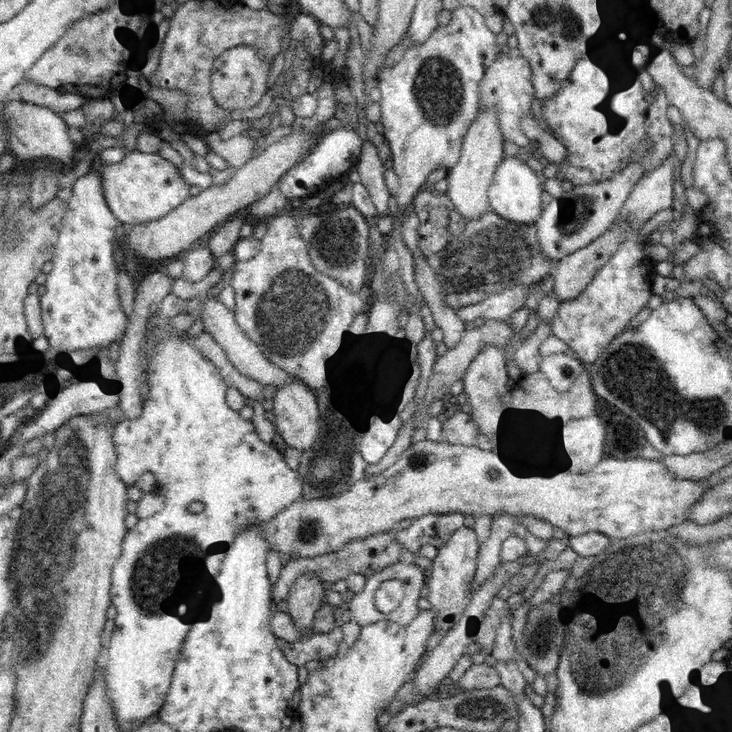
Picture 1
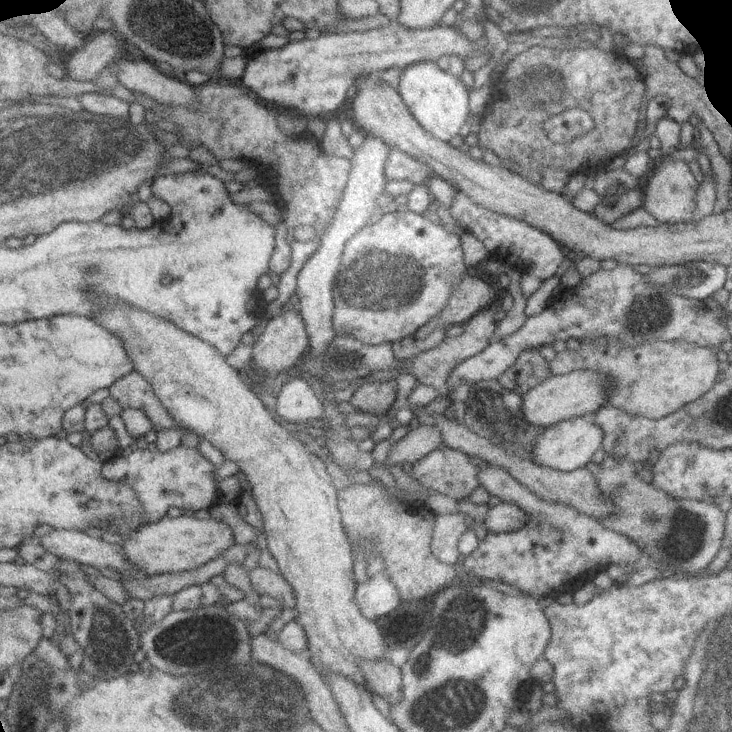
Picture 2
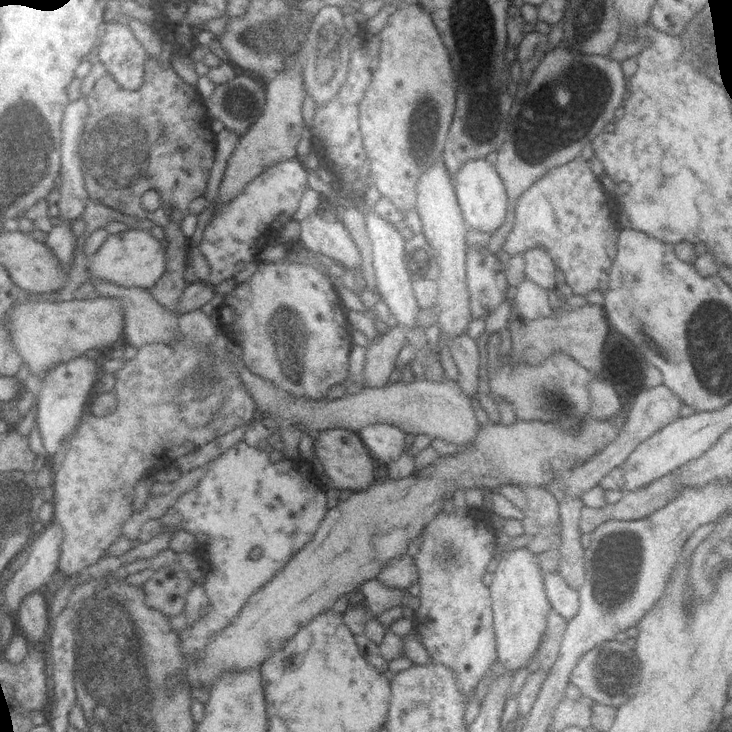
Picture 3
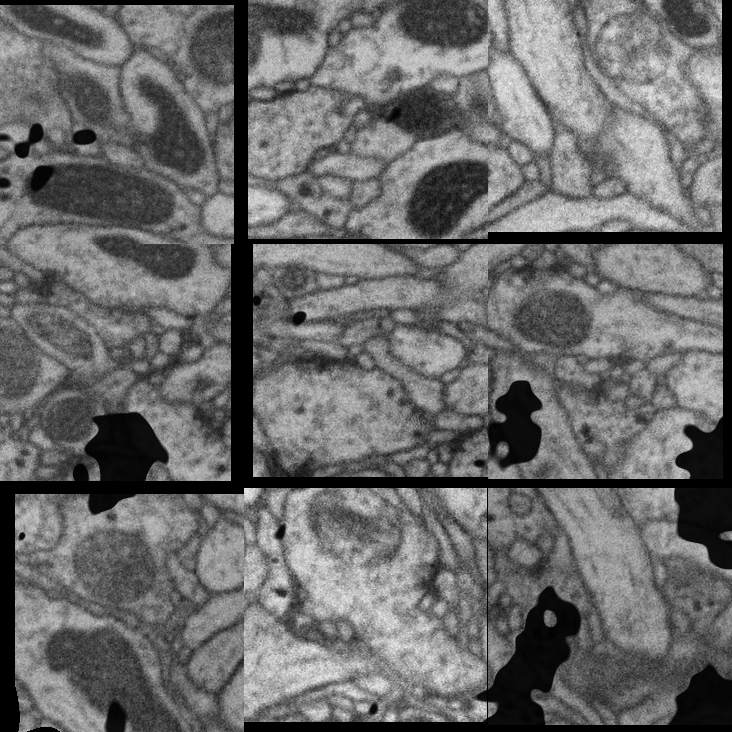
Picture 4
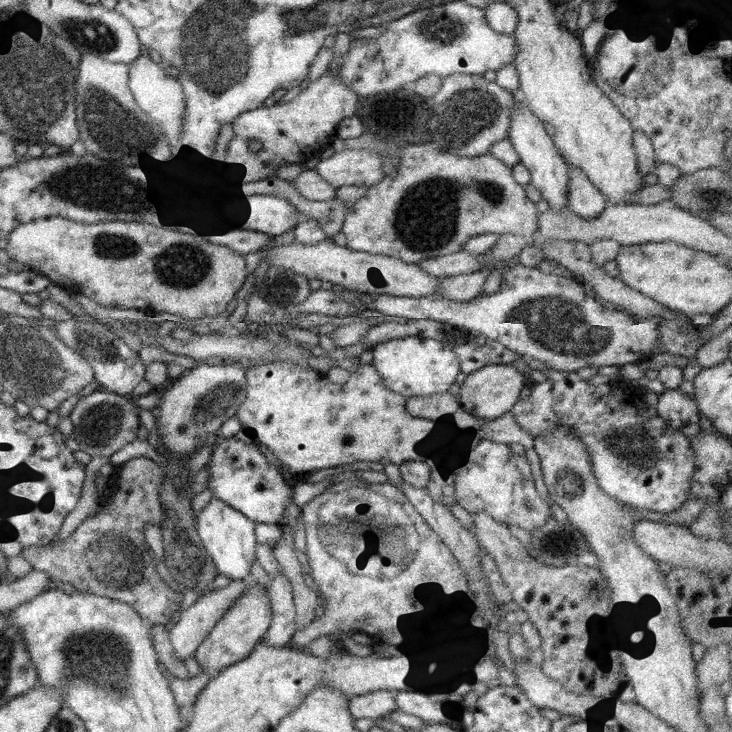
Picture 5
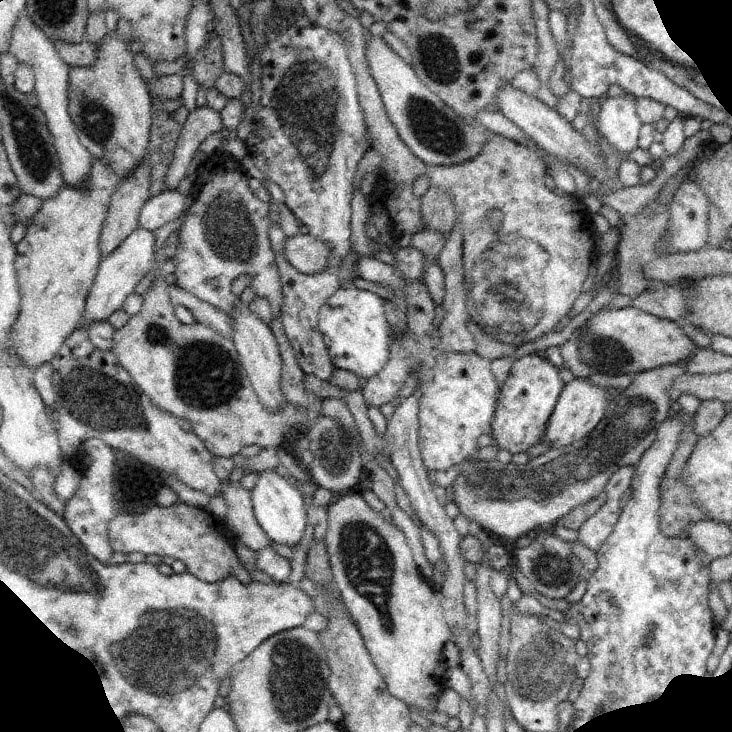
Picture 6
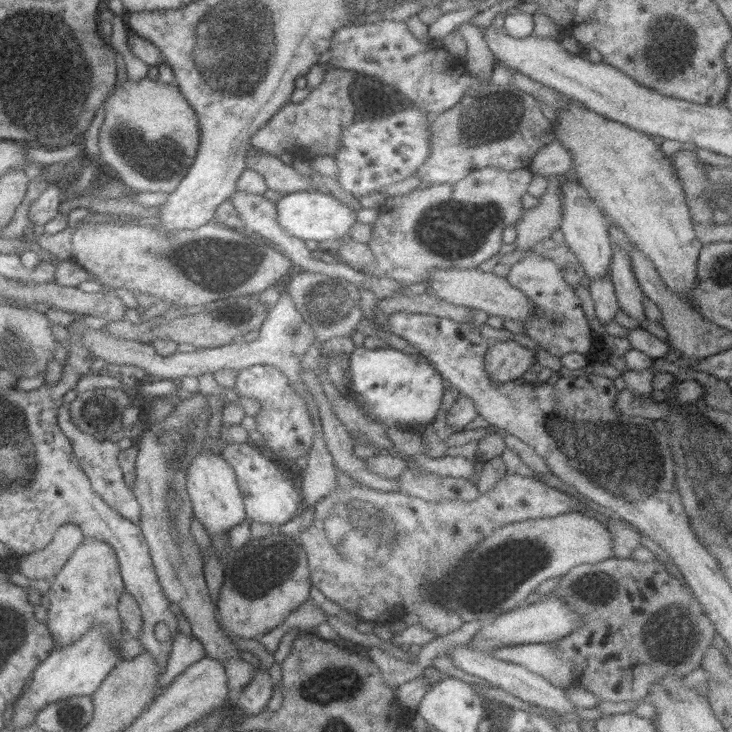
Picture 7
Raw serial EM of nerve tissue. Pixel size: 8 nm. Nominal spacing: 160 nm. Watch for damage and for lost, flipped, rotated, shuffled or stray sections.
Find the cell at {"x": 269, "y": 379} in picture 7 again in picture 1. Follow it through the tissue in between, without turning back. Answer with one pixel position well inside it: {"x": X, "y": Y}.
{"x": 296, "y": 317}

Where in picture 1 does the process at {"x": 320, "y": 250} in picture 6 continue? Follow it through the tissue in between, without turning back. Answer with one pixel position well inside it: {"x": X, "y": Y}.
{"x": 295, "y": 407}

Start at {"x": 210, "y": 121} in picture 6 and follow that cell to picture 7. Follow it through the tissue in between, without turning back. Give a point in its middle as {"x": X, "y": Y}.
{"x": 629, "y": 296}

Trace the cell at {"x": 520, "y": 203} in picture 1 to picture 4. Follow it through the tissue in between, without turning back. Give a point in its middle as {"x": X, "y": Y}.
{"x": 227, "y": 216}

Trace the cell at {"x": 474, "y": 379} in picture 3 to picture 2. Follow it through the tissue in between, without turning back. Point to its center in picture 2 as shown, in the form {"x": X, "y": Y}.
{"x": 416, "y": 444}

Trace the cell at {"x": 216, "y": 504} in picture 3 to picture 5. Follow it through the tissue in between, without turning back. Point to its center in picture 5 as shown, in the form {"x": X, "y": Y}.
{"x": 492, "y": 480}

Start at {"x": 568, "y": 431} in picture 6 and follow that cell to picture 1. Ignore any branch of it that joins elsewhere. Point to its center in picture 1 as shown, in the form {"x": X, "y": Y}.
{"x": 142, "y": 186}

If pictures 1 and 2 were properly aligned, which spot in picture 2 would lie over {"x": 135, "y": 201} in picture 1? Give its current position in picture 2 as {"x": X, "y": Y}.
{"x": 419, "y": 87}

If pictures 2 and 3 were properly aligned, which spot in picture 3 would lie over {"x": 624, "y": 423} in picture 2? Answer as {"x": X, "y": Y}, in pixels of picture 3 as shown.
{"x": 461, "y": 120}

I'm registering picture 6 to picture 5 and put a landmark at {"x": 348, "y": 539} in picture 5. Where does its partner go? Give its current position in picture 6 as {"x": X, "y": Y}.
{"x": 528, "y": 299}

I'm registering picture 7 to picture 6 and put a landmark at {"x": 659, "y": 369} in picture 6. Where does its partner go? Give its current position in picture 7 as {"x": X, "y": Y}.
{"x": 208, "y": 613}

